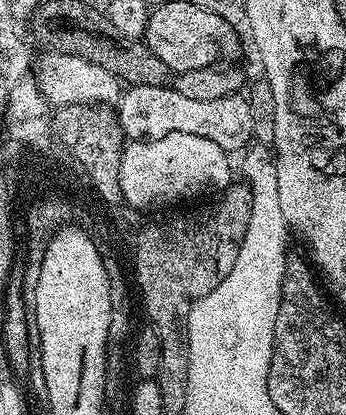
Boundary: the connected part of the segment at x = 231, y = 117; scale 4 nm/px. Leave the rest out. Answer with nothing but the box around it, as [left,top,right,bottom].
[119,85,252,151]

